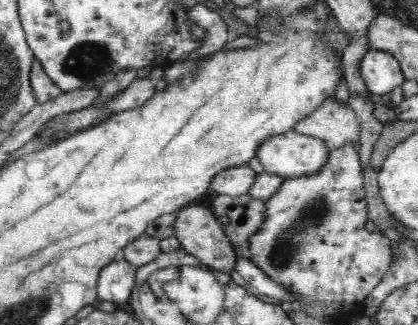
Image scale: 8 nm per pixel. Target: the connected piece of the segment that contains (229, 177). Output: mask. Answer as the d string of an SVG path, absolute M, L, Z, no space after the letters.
M249 165L228 168L215 176L210 188L219 195L243 196L249 192L257 175Z

